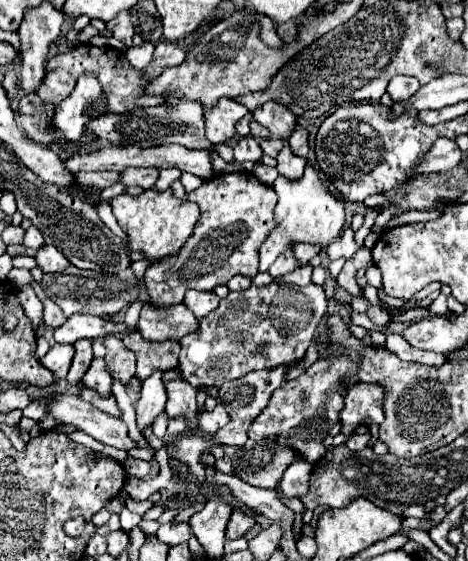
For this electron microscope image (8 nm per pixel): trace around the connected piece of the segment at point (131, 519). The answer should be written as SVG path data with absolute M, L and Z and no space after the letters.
M122 509L122 513L120 513L120 523L122 523L122 529L128 533L132 527L136 527L138 523L142 521L142 517L138 515L138 513L132 513L132 511L128 511L128 509Z

